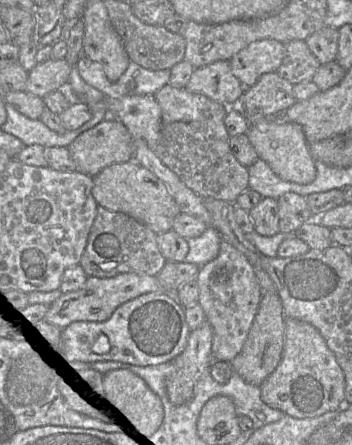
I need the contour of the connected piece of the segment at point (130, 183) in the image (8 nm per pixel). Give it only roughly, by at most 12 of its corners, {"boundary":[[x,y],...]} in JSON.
{"boundary":[[135,160],[94,176],[99,206],[157,235],[181,213],[165,184]]}

